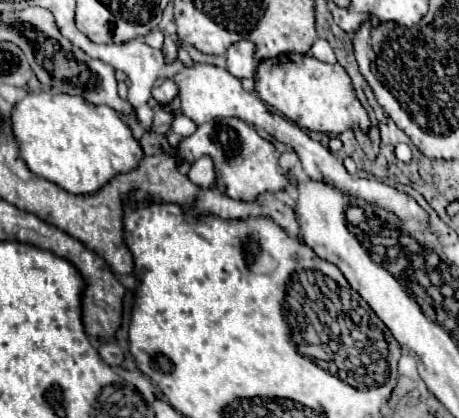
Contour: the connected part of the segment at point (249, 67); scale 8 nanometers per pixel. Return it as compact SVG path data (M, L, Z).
M238 41L238 43L232 43L226 51L226 61L228 61L228 71L242 79L242 77L254 77L254 71L256 71L256 65L258 61L254 59L254 51L256 51L256 45L250 43L250 41Z

